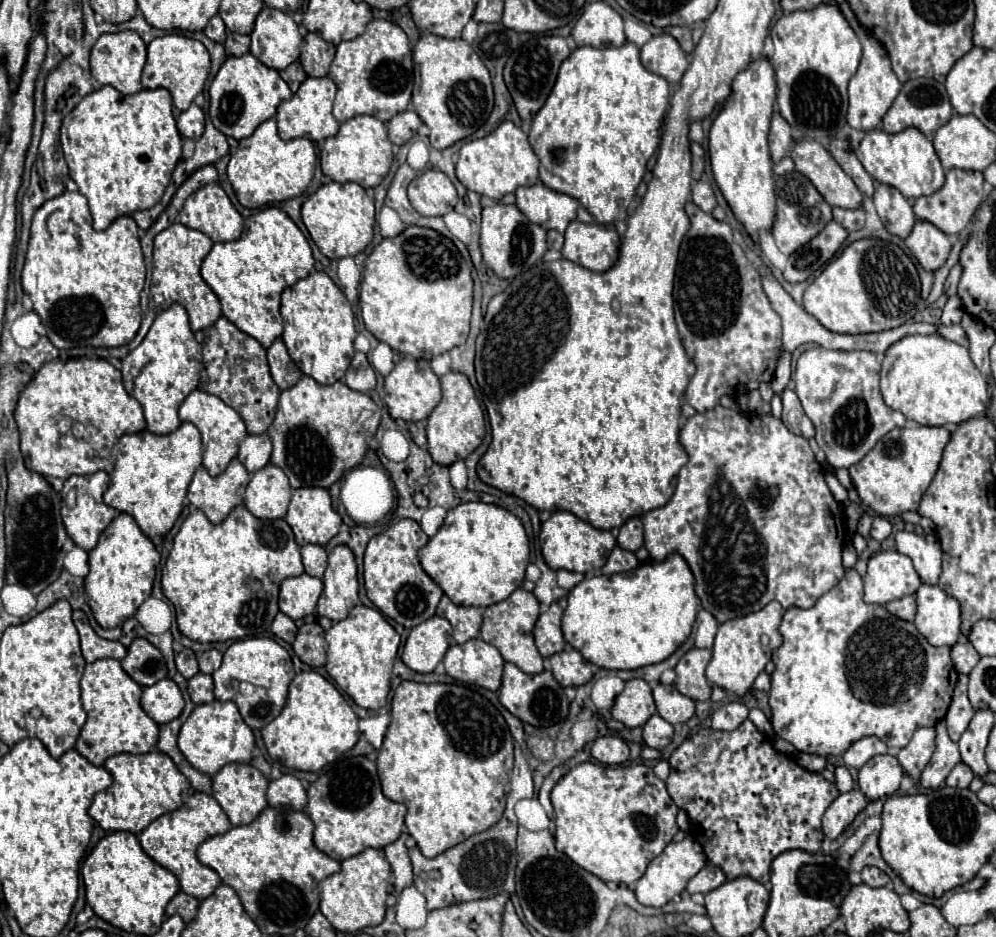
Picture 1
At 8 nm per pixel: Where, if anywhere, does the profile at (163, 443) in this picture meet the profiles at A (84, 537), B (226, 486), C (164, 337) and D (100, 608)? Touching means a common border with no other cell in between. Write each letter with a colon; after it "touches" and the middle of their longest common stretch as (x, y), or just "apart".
A: touches (103, 495)
B: touches (190, 483)
C: touches (165, 433)
D: touches (137, 525)

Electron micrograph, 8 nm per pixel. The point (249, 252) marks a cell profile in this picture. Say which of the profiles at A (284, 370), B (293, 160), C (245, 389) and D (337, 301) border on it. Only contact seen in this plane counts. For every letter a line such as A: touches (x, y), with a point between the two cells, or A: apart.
A: touches (272, 342)
B: touches (265, 206)
C: touches (244, 331)
D: touches (281, 297)

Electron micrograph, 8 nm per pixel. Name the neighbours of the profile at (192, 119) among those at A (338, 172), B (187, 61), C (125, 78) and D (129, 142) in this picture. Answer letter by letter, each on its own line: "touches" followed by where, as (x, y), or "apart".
A: apart
B: touches (187, 107)
C: apart
D: touches (177, 127)

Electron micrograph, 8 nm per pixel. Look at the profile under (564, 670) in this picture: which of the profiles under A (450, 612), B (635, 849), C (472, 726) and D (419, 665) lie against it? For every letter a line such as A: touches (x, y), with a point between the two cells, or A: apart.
A: apart
B: apart
C: apart
D: apart

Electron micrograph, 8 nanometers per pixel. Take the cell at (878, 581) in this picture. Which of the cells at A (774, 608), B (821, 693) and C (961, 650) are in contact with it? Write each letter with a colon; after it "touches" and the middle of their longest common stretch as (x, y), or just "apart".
A: apart
B: touches (864, 598)
C: apart

